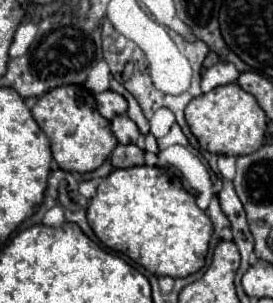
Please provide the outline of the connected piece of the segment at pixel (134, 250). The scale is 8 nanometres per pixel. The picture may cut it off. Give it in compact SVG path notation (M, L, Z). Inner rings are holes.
M132 166L114 170L110 176L102 178L96 196L88 204L88 224L106 248L128 256L156 276L170 278L184 278L198 272L204 266L212 236L208 214L196 206L196 198L182 186L182 180L170 168L162 166Z

